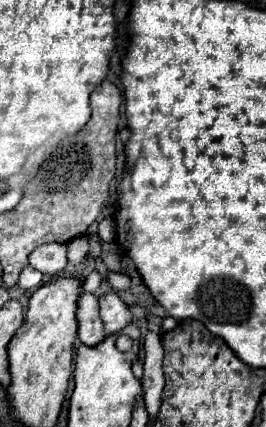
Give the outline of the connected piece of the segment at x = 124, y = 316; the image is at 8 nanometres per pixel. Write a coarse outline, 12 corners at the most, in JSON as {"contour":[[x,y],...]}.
{"contour":[[116,292],[98,298],[104,334],[132,324],[132,312]]}

